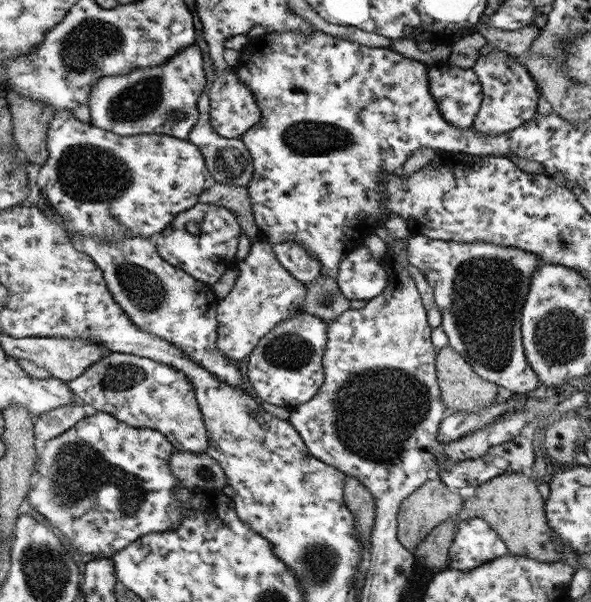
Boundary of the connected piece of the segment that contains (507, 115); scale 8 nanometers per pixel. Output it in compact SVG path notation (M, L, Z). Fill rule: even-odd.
M494 49L487 56L481 56L472 67L482 86L483 100L472 124L472 129L485 136L498 136L515 130L538 113L537 102L541 98L540 87L528 71L525 61L517 55Z

